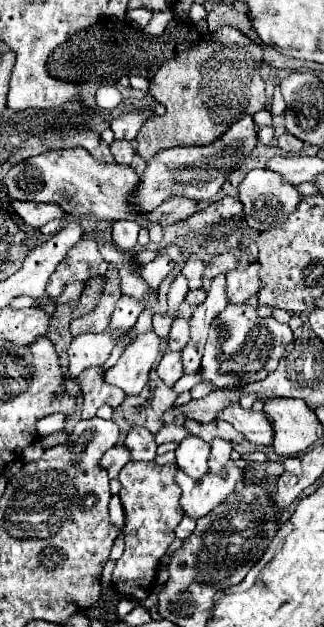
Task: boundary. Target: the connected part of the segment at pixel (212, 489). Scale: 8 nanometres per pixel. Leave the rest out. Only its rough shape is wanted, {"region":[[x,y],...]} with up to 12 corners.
{"region":[[228,462],[226,478],[208,472],[202,482],[176,474],[184,516],[202,518],[242,478]]}

